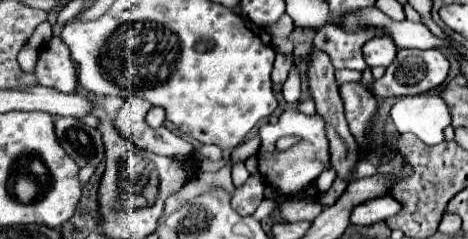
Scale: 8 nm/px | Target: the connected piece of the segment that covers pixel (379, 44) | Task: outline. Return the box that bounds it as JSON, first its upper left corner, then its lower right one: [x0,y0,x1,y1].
[362,36,398,68]

